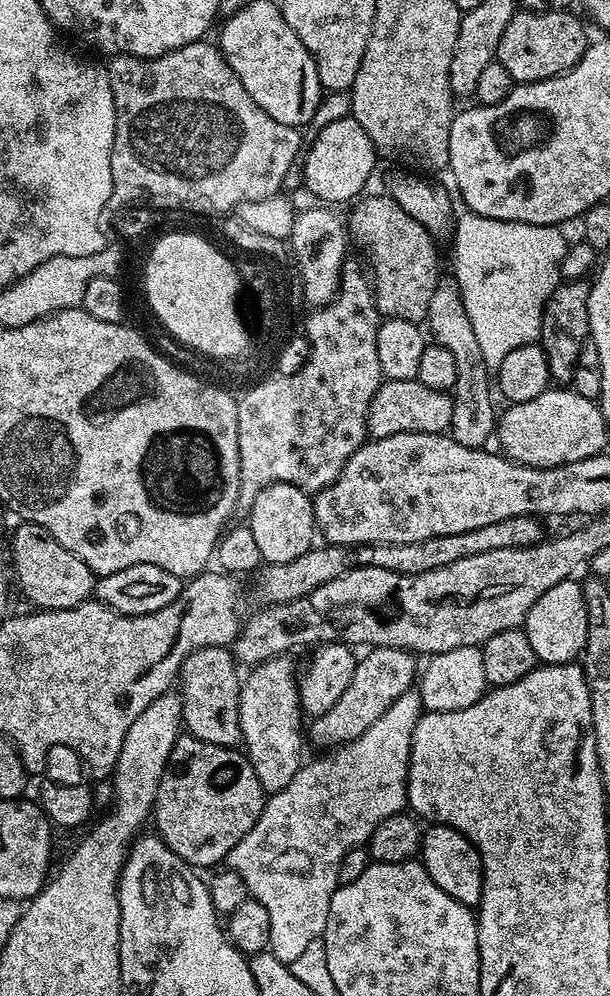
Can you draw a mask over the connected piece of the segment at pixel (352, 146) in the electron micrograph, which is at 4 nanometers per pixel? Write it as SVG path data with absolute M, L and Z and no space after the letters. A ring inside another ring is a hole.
M351 118L327 124L307 152L302 158L303 187L309 188L320 199L317 201L328 206L347 205L355 201L365 191L363 188L367 186L378 163L376 148L370 138L366 138L366 130L362 130L362 126Z

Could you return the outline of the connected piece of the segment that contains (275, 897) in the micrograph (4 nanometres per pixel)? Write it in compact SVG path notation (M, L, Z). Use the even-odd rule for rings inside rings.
M408 691L394 701L390 708L360 737L354 738L346 744L341 744L335 750L321 755L324 756L321 760L316 760L313 764L306 765L305 768L297 767L292 773L290 786L286 786L286 790L282 790L281 792L271 793L265 799L262 814L258 818L258 822L254 822L250 834L246 834L246 838L242 838L234 846L234 850L230 850L226 861L227 867L231 871L237 872L242 878L242 882L246 882L249 897L262 902L262 906L266 906L266 914L270 914L270 942L268 943L268 947L284 964L291 966L306 951L306 946L310 946L310 942L323 937L327 914L330 911L331 896L334 895L340 884L338 866L342 862L342 858L346 858L346 854L350 849L367 845L368 839L372 837L374 830L378 826L378 822L382 822L386 818L405 811L408 803L408 763L410 762L410 750L412 749L412 739L414 738L414 726L418 726L421 715L422 703L419 691Z

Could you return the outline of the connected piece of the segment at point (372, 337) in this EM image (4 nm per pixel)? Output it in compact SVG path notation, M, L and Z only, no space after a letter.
M345 263L334 303L312 319L311 335L316 346L312 364L302 366L289 380L276 381L263 387L256 382L251 385L249 392L239 393L236 401L240 459L237 509L252 508L254 498L258 498L258 494L271 484L293 484L309 494L322 491L336 481L342 466L346 466L351 456L366 443L369 435L368 411L382 383L376 345L382 317L376 310L376 290L369 273L360 272L359 266L352 263Z

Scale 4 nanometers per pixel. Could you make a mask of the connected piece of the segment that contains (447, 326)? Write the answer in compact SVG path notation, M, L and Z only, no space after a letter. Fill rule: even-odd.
M441 279L439 286L434 290L434 298L430 298L430 310L428 311L426 328L430 336L430 331L432 331L431 339L435 343L440 344L446 350L450 350L450 354L454 354L454 363L458 365L458 378L456 379L456 387L452 396L452 427L450 435L454 438L454 442L462 442L462 446L484 448L487 445L487 440L491 436L493 439L494 433L497 431L498 410L496 412L492 406L491 396L492 392L494 396L494 388L490 383L490 369L482 358L482 350L478 347L478 338L474 338L474 326L470 326L470 318L466 314L466 306L462 302L460 287L456 285L455 279Z

